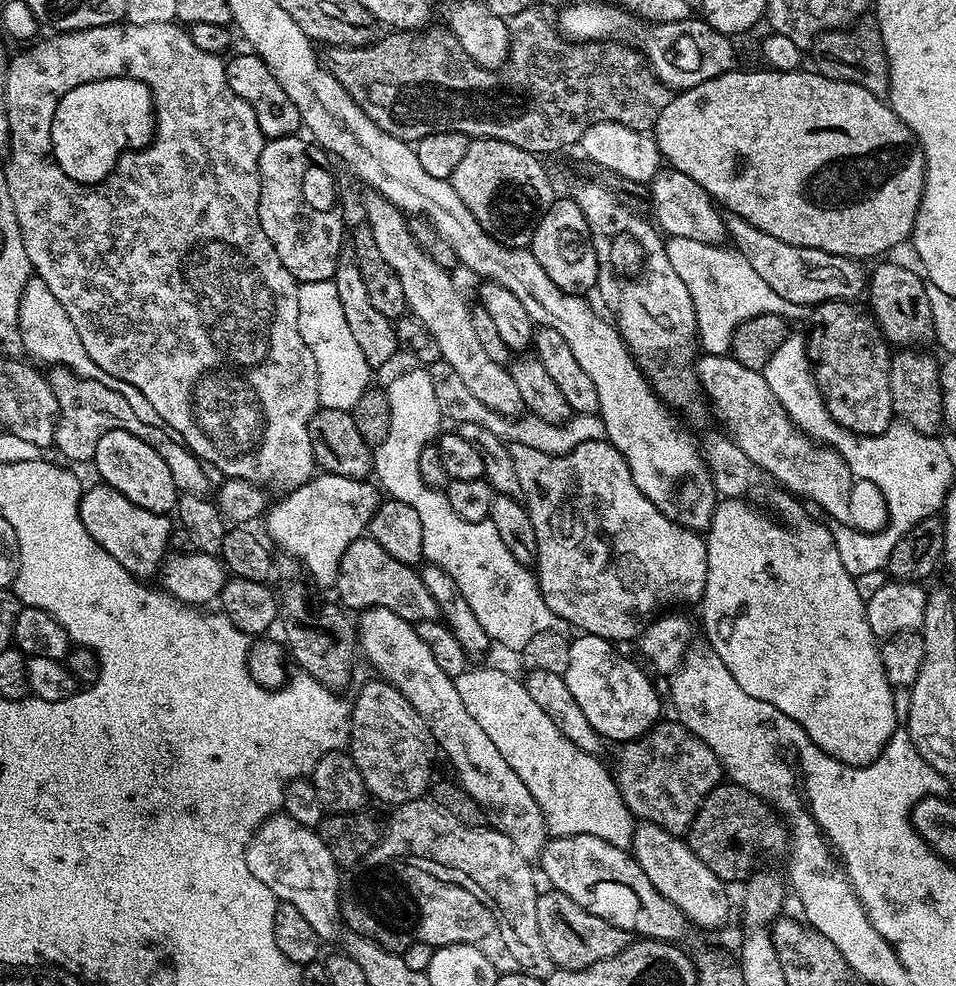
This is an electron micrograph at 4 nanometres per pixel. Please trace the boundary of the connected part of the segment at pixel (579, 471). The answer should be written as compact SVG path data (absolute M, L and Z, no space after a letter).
M591 440L582 442L569 453L555 456L534 450L531 446L524 446L521 442L514 442L508 444L508 453L514 462L514 474L518 474L522 503L528 509L530 522L534 522L534 535L538 538L534 583L540 587L540 599L546 602L548 611L553 617L557 616L558 619L573 624L574 627L580 628L576 630L590 636L601 636L602 639L613 642L635 641L640 633L648 627L653 617L671 609L668 608L671 604L693 604L696 606L703 601L706 590L706 574L708 573L707 539L692 528L687 528L666 518L666 514L662 514L662 510L658 510L658 506L654 506L654 502L650 502L650 498L646 498L646 494L642 494L642 490L638 490L638 486L634 486L630 466L626 466L626 458L622 458L622 454L618 454L614 445L608 443L607 440Z

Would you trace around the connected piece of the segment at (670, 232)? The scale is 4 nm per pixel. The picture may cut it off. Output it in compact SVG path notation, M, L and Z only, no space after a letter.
M661 167L659 174L650 181L652 188L652 216L655 227L665 237L694 238L703 244L723 245L726 240L726 220L721 209L717 207L711 196L694 182L694 178L686 178L677 168Z

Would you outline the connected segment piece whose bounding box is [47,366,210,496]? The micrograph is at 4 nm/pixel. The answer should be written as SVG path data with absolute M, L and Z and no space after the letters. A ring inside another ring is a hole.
M53 367L47 373L52 384L54 398L60 407L60 418L56 425L55 451L60 451L73 465L84 464L96 455L98 438L110 430L126 430L142 442L146 442L170 466L170 474L174 478L177 493L185 496L208 496L210 481L206 478L204 464L182 443L167 427L160 424L147 424L134 414L130 402L118 394L118 390L110 390L103 379L83 380L83 375L69 372L67 368ZM76 463L76 464L75 464Z

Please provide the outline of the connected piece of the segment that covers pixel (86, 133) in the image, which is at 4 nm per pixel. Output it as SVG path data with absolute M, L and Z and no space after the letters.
M129 76L106 78L74 86L58 102L52 123L52 156L64 173L79 184L98 184L107 180L121 158L133 151L148 147L156 135L156 108L152 105L152 92L142 82Z

